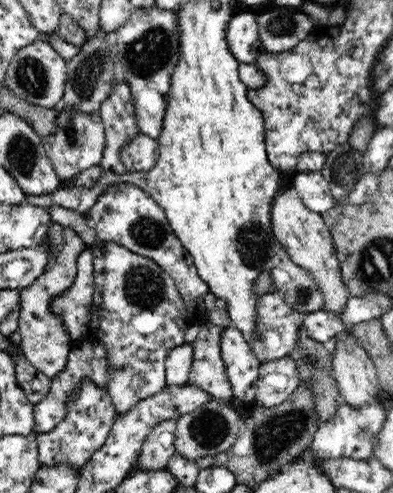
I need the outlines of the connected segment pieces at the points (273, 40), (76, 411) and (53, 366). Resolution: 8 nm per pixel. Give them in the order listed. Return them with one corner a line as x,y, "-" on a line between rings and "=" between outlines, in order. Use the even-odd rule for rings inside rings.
294,8
257,13
259,36
268,53
284,53
303,42
316,29
307,14
=
84,382
67,400
66,416
56,425
56,428
45,433
35,433
38,443
39,459
44,466
67,464
77,472
92,458
92,454
106,442
112,422
115,418
115,408
110,395
102,387
91,382
=
63,226
64,230
64,248
58,254
56,264
51,266
45,274
34,280
34,283
26,288
19,290
19,304
22,307
20,319
18,321
19,333
22,337
20,349
25,354
26,359
32,365
40,370
45,376
51,380
59,376
64,370
66,362
68,362
68,352
72,348
72,339
66,331
66,325
62,323
59,316
55,316
51,308
51,303
66,292
66,288
75,282
77,276
77,261
82,252
90,249
84,244
84,240
76,235
71,227

